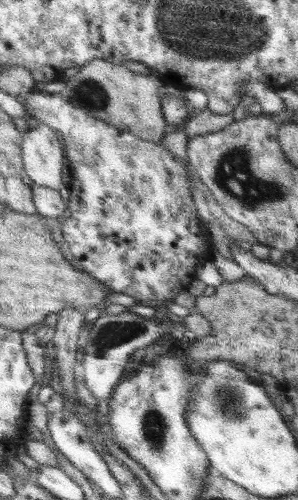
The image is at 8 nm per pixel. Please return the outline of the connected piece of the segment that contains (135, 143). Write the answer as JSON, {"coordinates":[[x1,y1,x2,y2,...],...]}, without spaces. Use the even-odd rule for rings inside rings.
{"coordinates":[[37,90,23,94,23,105,26,110,26,117,32,123,44,124,55,130,61,138,65,138,64,156,68,160,70,169,71,182,69,188,68,211,71,212,69,219,61,219,62,235,65,245,69,247,73,258,83,266,83,270,90,274,93,278,103,282,109,288,116,292,122,292,127,296,132,296,139,301,153,302,156,300,172,300,176,294,187,290,193,280,197,280,195,268,199,264,209,262,215,254,215,247,208,238,205,225,197,214,195,203,191,196,191,185,187,179,187,168,191,170,190,164,186,162,187,149,189,139,187,134,181,132,171,132,171,134,163,135,163,139,159,142,151,142,150,140,141,139,133,135,130,131,121,131,105,121,93,118,86,111,79,107,73,106,65,93,47,93]]}

